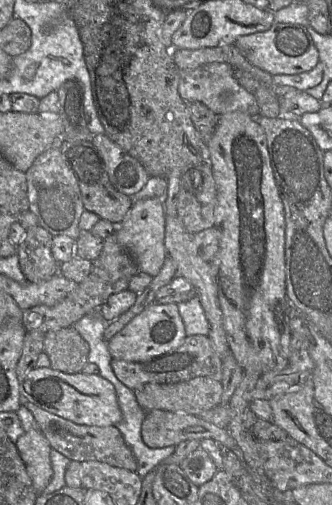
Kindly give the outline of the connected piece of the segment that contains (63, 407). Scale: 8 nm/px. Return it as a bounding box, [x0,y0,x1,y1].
[20,367,122,426]

